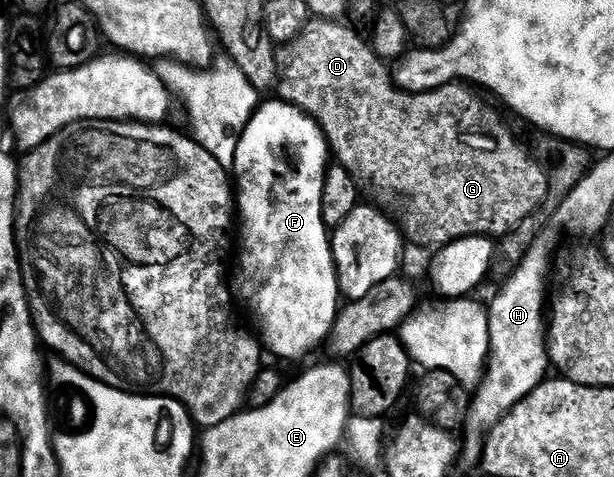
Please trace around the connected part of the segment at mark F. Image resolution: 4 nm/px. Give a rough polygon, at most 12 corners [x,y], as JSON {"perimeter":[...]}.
{"perimeter":[[261,103],[240,140],[240,273],[267,351],[310,355],[342,291],[329,142]]}

